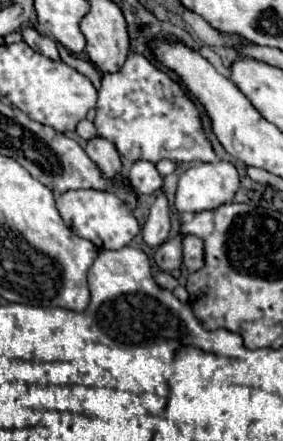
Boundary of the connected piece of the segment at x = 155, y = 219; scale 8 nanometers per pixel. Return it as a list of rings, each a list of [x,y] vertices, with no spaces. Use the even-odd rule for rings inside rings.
[[[161,193],[147,217],[147,223],[143,225],[143,239],[151,247],[159,247],[169,235],[169,203],[165,193]]]

